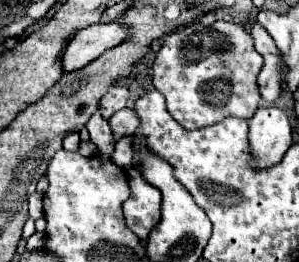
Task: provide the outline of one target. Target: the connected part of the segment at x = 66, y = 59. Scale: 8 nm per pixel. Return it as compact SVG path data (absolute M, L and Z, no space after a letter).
M95 23L81 29L67 45L63 53L63 71L77 71L95 61L103 51L117 47L129 39L131 29L123 23Z

